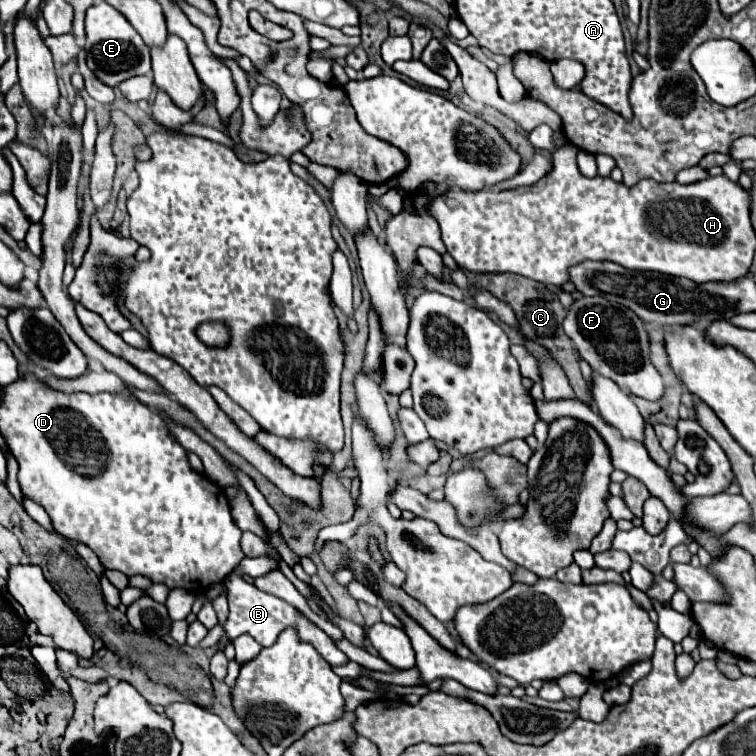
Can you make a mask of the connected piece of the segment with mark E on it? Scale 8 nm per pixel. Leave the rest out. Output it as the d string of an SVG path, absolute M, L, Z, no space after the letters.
M108 3L92 5L86 13L86 65L94 73L96 79L100 79L108 87L116 87L122 81L136 77L136 75L150 75L150 49L142 41L142 37L136 33L136 29Z

